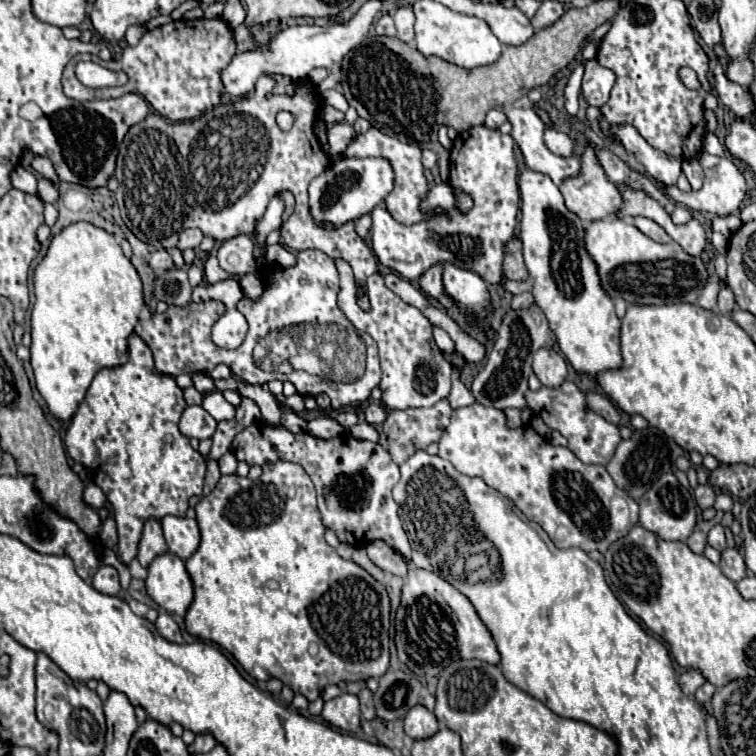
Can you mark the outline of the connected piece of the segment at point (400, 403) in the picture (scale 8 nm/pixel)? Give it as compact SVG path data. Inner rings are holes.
M376 272L368 278L368 298L370 310L362 312L354 320L354 326L360 332L370 334L380 348L382 402L390 410L406 410L434 406L438 400L448 398L452 366L444 360L442 352L432 340L432 324L422 316L420 310L402 302L392 290L386 288L382 272Z

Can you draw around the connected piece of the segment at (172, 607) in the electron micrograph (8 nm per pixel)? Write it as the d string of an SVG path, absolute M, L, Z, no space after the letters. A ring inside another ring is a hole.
M170 552L154 558L150 564L146 590L158 606L178 616L184 616L194 600L194 584L190 574L186 572L184 562Z

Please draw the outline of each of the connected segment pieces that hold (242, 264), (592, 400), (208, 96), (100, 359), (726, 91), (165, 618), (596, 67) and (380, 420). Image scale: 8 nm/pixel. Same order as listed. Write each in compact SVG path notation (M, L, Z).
M236 236L228 242L224 242L218 250L218 260L220 268L244 276L248 272L256 272L256 262L254 262L254 240L250 236Z
M588 392L586 394L586 400L588 400L588 406L594 410L594 412L598 412L604 420L608 420L608 422L612 422L612 424L620 424L620 412L618 412L618 408L606 398L606 396L602 396L602 394L596 394L596 392Z
M204 18L198 22L174 20L170 24L148 30L136 46L126 46L120 60L104 62L94 54L74 56L64 68L62 86L64 86L64 94L74 100L110 98L110 88L102 88L102 90L88 88L80 84L78 78L74 76L74 68L80 60L92 60L114 72L124 70L128 74L128 88L144 96L148 104L154 108L154 112L158 112L160 116L172 122L186 122L186 120L196 120L208 108L214 108L220 104L220 98L224 92L222 68L230 64L234 54L236 54L234 32L228 26L228 22L224 22L222 18L212 18L212 20Z
M76 222L68 228L64 228L58 236L54 236L48 254L44 256L44 260L36 266L34 270L34 294L36 294L36 302L32 308L32 344L30 344L30 362L34 368L34 376L36 376L36 388L42 394L42 398L46 400L46 406L50 410L50 414L58 420L58 422L70 422L70 416L74 416L74 412L78 410L78 404L82 402L82 398L86 396L86 388L90 388L94 376L102 370L102 368L116 368L118 364L126 364L126 340L130 338L130 332L134 332L136 324L138 324L138 314L144 308L144 292L142 292L142 282L140 276L136 272L136 268L132 266L132 262L122 254L122 248L116 244L114 236L108 234L102 228L96 228L88 222Z
M720 64L714 68L712 76L714 76L714 90L718 94L718 100L724 106L728 106L732 112L736 112L736 116L750 120L754 106L752 106L752 96L748 94L748 90L744 90L740 84L734 84L726 76Z
M160 610L160 616L158 616L158 620L156 620L154 624L156 624L158 632L160 632L166 640L176 642L176 644L182 644L182 642L184 642L184 640L182 640L182 634L180 634L178 624L174 622L174 618L172 618L168 612Z
M590 60L584 64L584 80L582 80L582 92L590 106L602 106L610 98L610 88L614 88L614 72L608 68L602 68L596 60Z
M370 402L370 404L366 406L364 414L366 414L366 422L372 424L372 426L384 424L384 422L386 422L386 416L388 416L388 412L386 412L380 404L376 404L376 402Z

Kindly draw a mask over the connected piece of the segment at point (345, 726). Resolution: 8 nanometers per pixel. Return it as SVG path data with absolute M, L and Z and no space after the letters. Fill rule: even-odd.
M344 692L344 694L332 698L330 702L324 704L322 718L344 732L358 732L360 722L362 722L358 696Z

